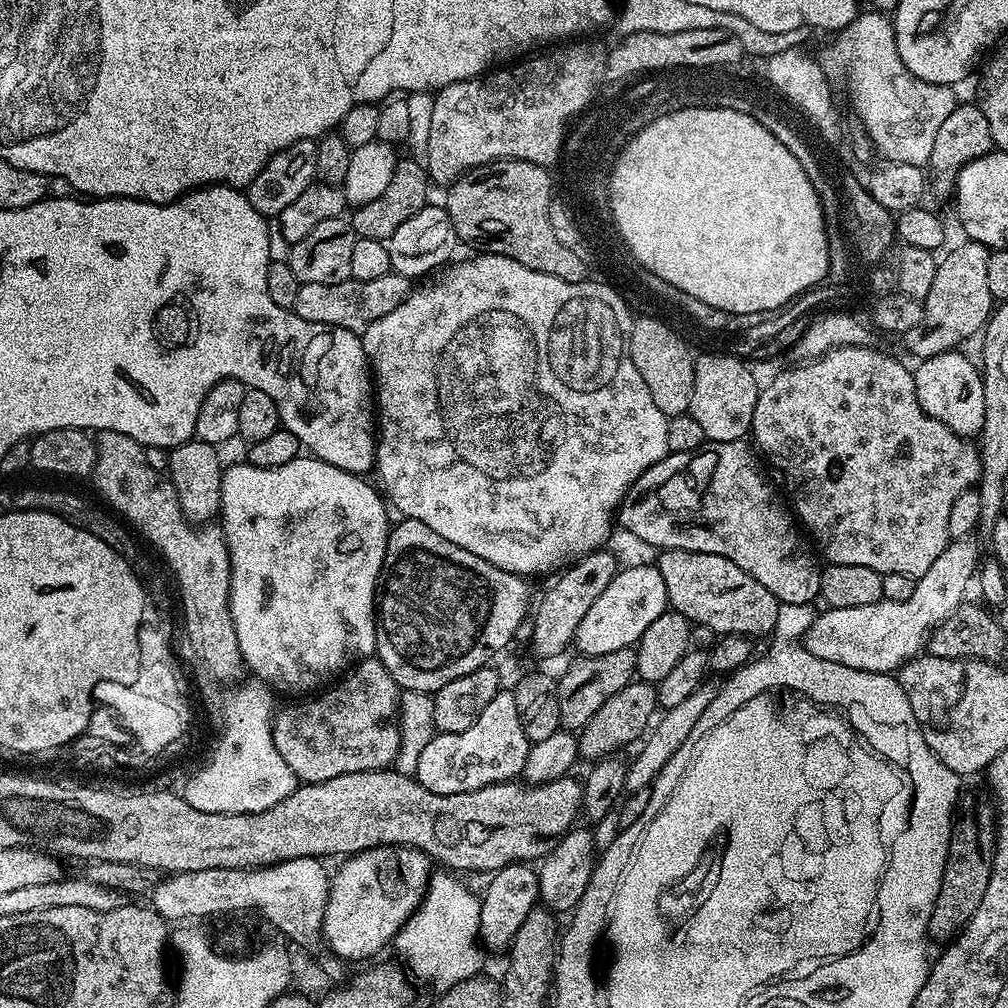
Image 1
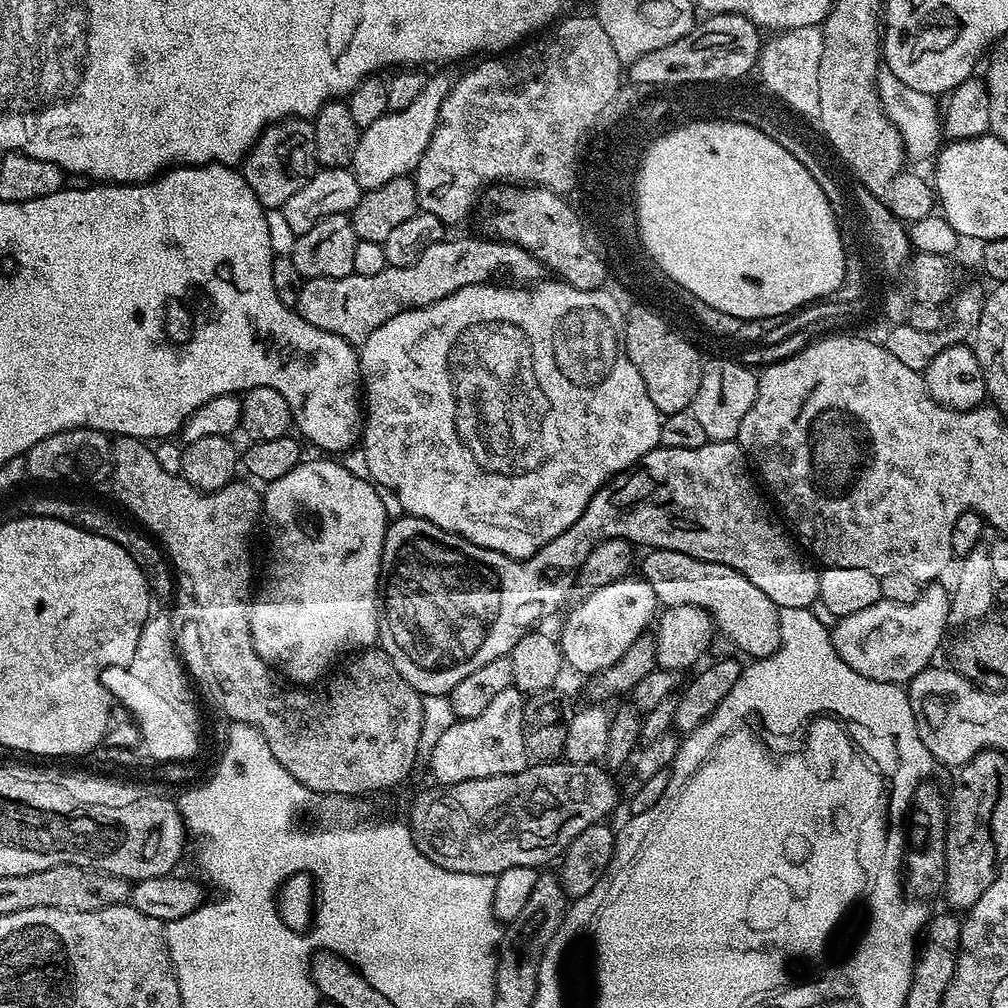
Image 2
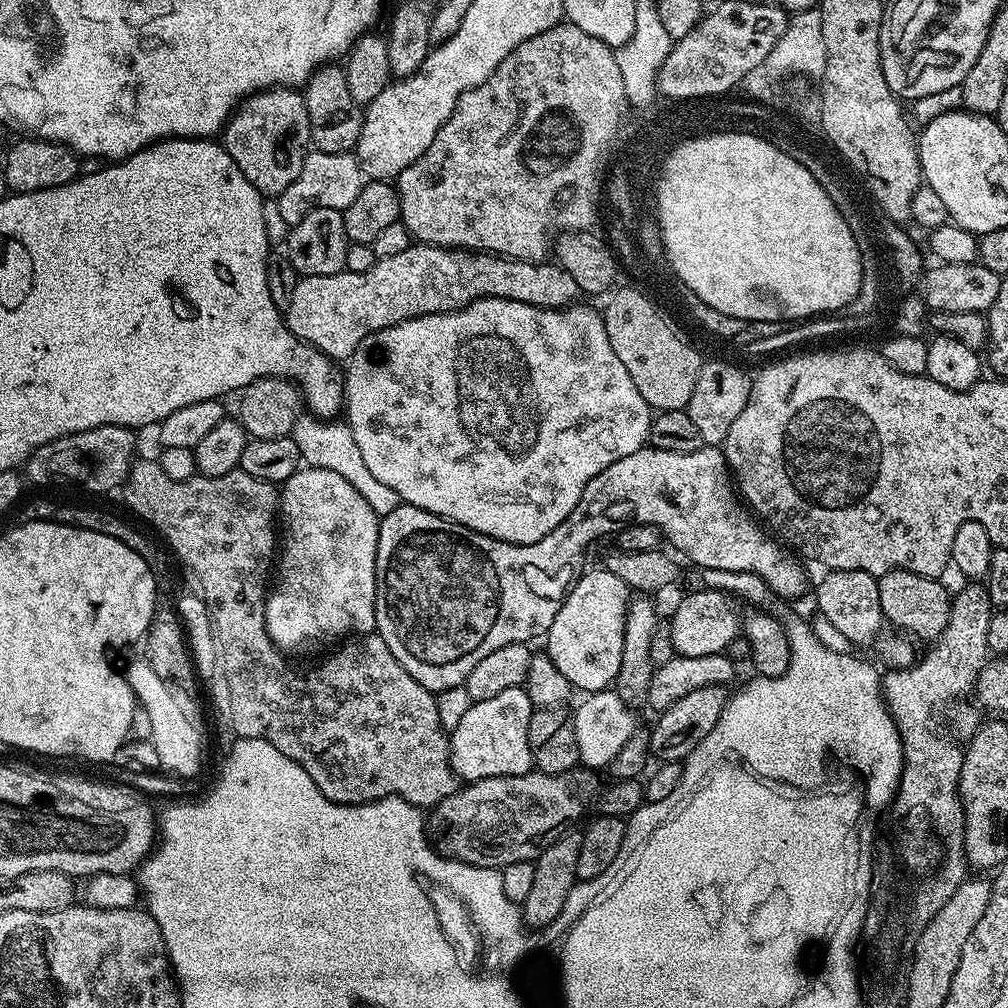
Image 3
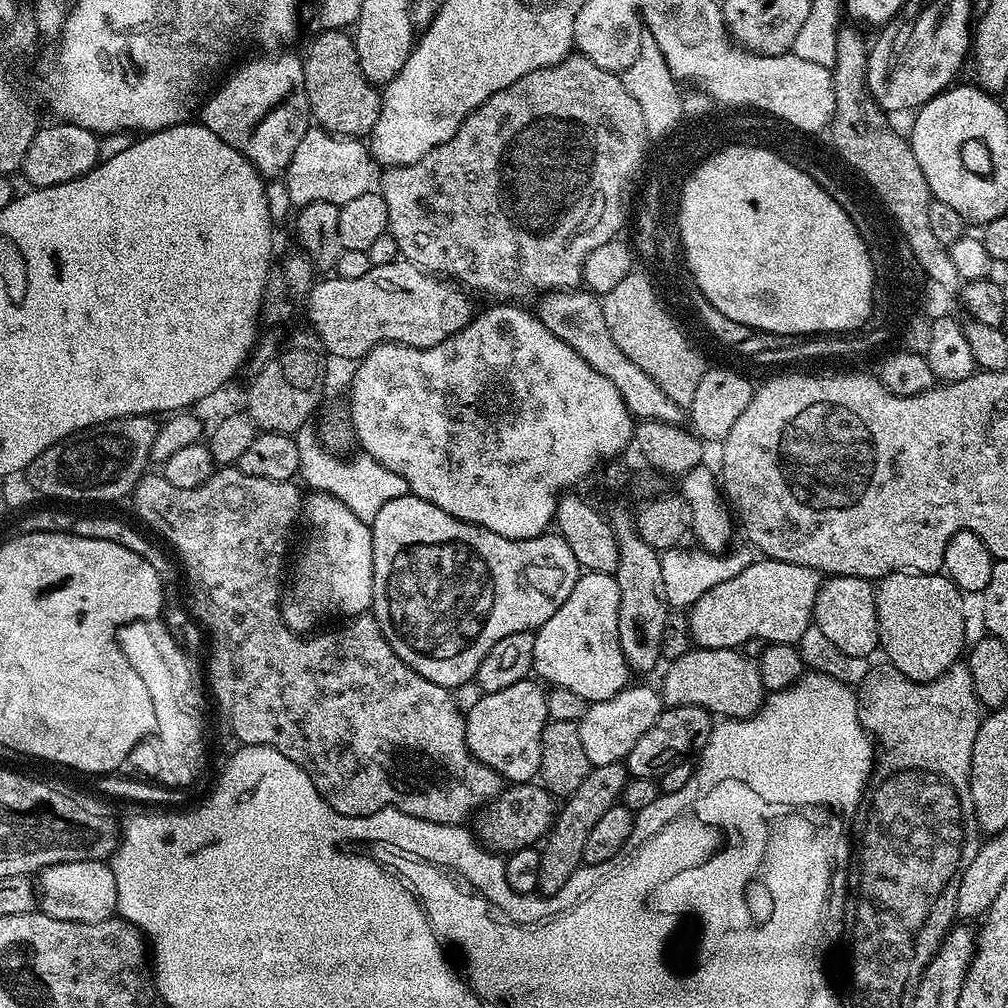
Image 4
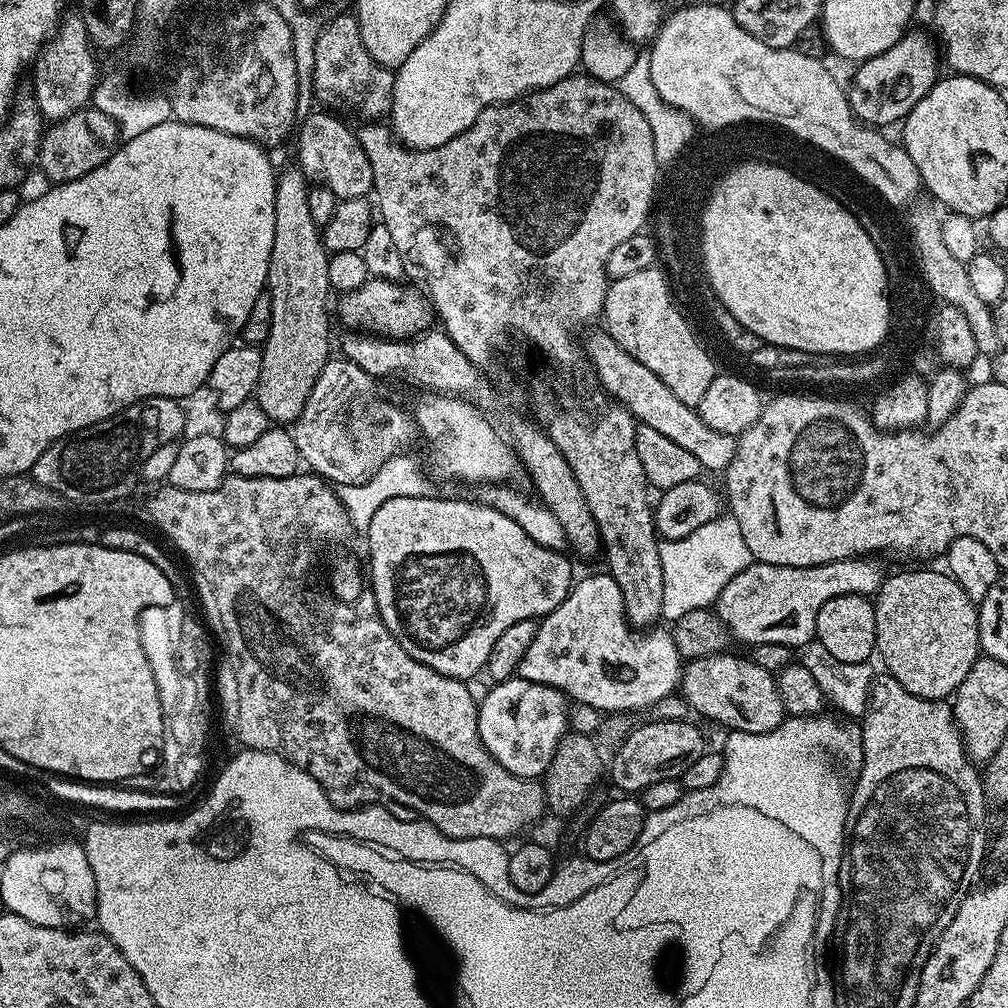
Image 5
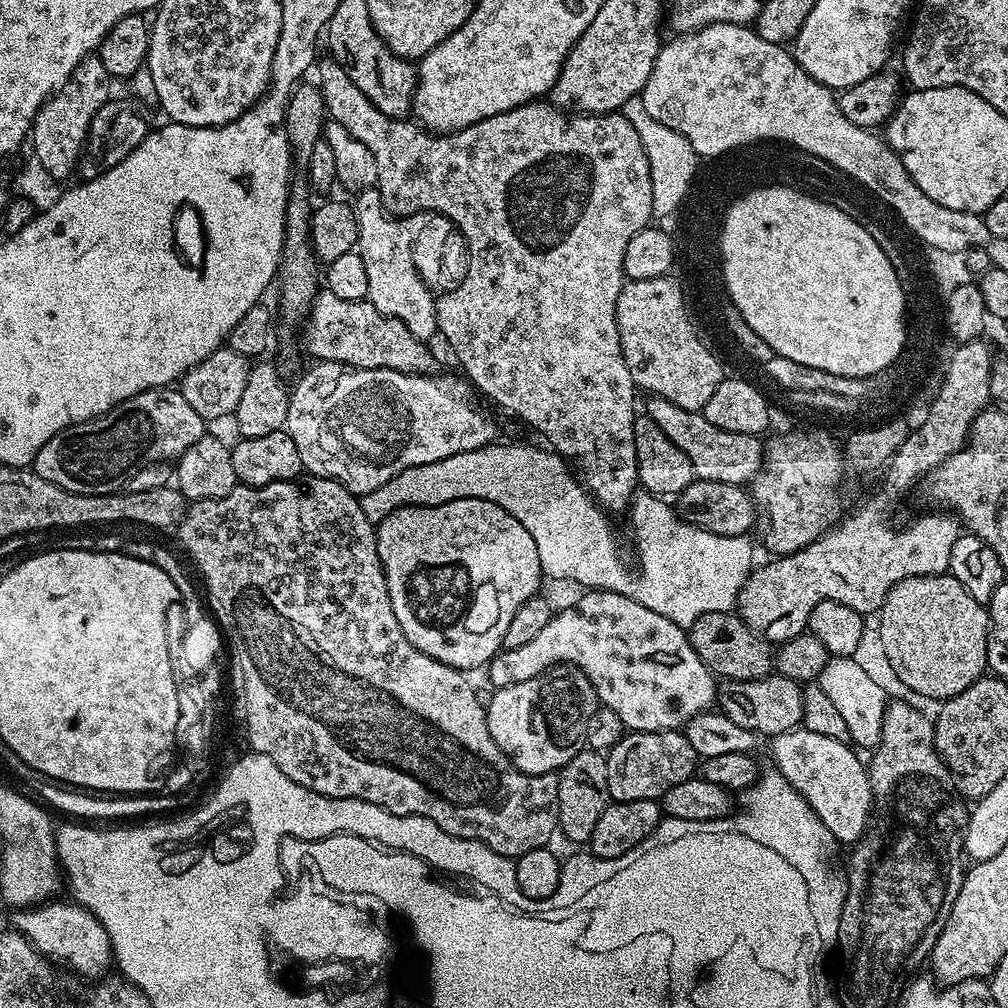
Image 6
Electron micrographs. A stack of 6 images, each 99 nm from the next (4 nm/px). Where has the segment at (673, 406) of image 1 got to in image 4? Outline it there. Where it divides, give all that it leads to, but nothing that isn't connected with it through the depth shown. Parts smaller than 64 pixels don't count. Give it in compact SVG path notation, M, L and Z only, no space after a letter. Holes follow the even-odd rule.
M639 271L629 272L622 282L618 282L618 286L614 286L614 290L603 293L602 303L610 338L618 342L618 350L622 350L634 366L640 367L646 375L654 378L654 382L658 382L666 398L670 398L680 409L687 409L688 404L694 402L698 382L702 382L700 359L681 339L680 332L674 327L675 319L665 316L665 301L660 292L656 293L652 285L653 277Z

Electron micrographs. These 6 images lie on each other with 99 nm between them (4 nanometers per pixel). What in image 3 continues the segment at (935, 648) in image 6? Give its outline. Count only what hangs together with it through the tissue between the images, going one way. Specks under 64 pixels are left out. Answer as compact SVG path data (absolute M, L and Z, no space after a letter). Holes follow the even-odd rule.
M895 568L893 572L887 572L879 577L878 598L882 602L882 614L885 621L905 632L905 637L913 641L928 640L935 642L946 630L952 602L950 592L940 585L941 581L935 576L923 576L907 572L901 568Z

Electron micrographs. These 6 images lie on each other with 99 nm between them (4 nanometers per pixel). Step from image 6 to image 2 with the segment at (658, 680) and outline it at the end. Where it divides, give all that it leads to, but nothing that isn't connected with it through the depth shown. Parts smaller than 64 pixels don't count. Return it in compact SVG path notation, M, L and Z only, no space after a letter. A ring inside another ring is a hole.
M632 574L601 588L593 588L585 596L588 597L565 620L564 629L561 630L560 636L558 635L558 643L564 656L564 663L569 669L595 674L606 670L606 666L614 666L614 662L618 662L618 658L622 658L622 654L626 654L626 650L634 646L638 637L649 631L650 625L657 619L658 605L654 590L650 590L650 586L642 578Z

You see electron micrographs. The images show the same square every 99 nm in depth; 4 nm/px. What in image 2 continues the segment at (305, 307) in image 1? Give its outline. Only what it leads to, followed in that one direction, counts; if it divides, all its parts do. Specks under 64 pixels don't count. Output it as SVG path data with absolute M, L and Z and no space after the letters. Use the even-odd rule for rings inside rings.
M464 236L461 240L439 240L424 250L414 263L397 268L386 267L382 274L305 279L296 308L301 318L310 322L310 326L318 326L318 330L330 330L330 334L338 334L338 338L359 346L366 342L366 338L370 338L370 334L374 334L374 330L378 330L378 326L382 326L382 322L390 322L394 314L430 306L462 290L462 286L495 281L503 277L500 276L503 272L509 276L509 281L520 286L531 286L545 279L544 265L534 258L534 254L522 250L522 246L507 244L495 238L479 239Z

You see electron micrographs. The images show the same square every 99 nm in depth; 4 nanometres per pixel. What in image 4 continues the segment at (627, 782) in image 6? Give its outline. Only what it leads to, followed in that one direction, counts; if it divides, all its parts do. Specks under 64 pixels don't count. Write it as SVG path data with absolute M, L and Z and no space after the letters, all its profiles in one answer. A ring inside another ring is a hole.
M665 707L658 722L654 722L654 726L650 726L650 730L646 730L646 734L638 738L638 742L634 742L626 761L629 777L646 778L647 780L659 778L666 770L670 770L670 766L695 757L707 744L708 735L712 733L713 727L714 717L705 708Z

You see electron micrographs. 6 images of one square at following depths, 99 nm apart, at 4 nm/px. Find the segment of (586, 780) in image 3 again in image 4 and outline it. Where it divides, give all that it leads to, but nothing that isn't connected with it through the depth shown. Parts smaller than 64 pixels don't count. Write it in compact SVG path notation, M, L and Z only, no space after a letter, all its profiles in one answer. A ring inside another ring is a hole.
M539 783L512 784L505 787L495 800L485 804L475 817L474 835L483 847L497 854L511 854L520 848L531 848L537 842L543 841L552 827L557 811L558 804L552 793Z

